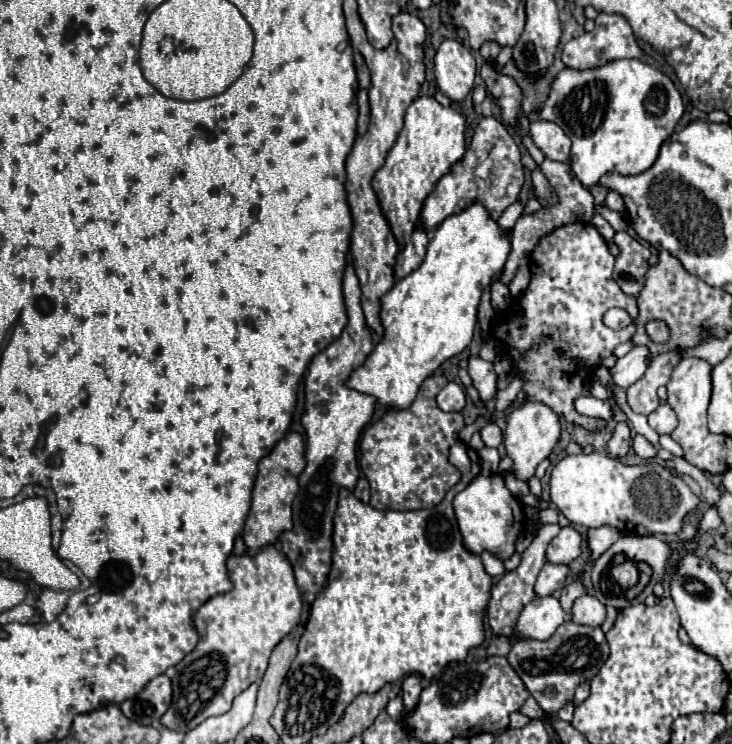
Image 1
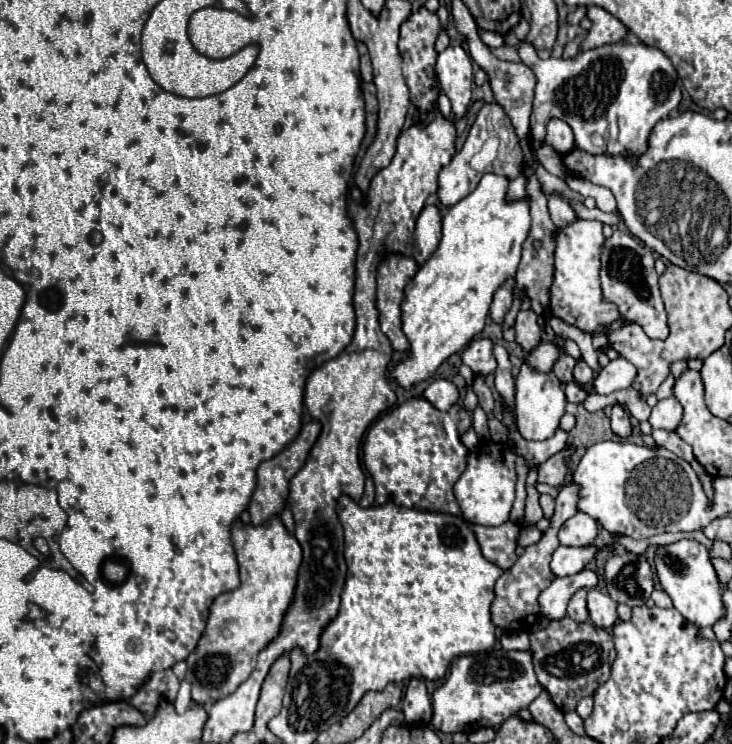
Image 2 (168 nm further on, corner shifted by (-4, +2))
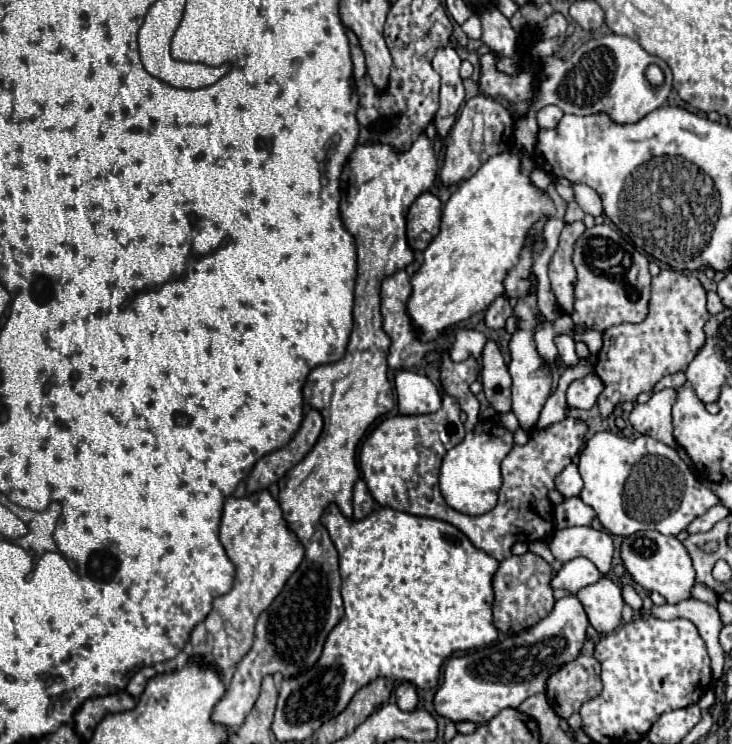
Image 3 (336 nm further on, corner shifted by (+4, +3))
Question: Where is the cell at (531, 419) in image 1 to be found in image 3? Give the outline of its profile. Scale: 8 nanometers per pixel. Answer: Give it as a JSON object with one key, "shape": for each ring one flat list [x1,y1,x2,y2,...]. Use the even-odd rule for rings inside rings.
{"shape":[[536,294,520,298,516,308,514,308,514,316,518,318,518,330,512,334,512,340,510,340,510,356,512,356,512,360,508,364,508,370,510,370,510,376,512,376,512,412,518,418,520,428,526,434,530,434,536,428,540,412,542,412,546,400,552,394,550,392,550,388,552,388,550,370,544,366,544,360,536,352,536,344,534,344,534,338,532,338,534,326,540,324,536,314,538,314]]}

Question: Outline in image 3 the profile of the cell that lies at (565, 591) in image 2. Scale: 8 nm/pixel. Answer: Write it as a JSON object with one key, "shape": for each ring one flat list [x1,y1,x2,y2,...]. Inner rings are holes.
{"shape":[[576,558,576,560,570,560,568,564,564,564,550,580,550,586,552,590,568,590,572,594,576,594,580,588,584,586,590,586,594,582,598,582,602,578,602,574,598,572,598,578,596,578,596,566,586,560,586,558]]}

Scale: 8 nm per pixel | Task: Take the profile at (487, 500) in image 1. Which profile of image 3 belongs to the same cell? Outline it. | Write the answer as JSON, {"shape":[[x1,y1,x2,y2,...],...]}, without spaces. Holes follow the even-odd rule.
{"shape":[[478,422,466,438,452,450,446,452,440,468,440,490,446,504,468,516,482,516,498,504,498,490,502,486,500,464,512,450,512,432,496,422],[510,436,510,442,504,438]]}

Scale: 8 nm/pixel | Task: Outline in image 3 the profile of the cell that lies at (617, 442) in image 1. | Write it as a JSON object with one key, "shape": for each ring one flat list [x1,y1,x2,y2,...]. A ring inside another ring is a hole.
{"shape":[[662,270,652,278,648,318,640,324,618,324,604,332,604,346,596,364,596,374,606,386,598,400,600,416,608,418,618,404,634,402,638,394,652,392,664,376,686,370,706,342,704,326,708,318,706,290,694,274]]}

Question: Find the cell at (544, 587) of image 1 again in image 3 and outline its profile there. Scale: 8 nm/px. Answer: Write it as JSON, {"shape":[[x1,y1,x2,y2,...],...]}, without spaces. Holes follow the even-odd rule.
{"shape":[[590,526,566,528,566,530,554,530,546,542,550,546,550,552,560,564,566,564,578,556,584,556,590,562,594,562,598,570,600,568,610,570,614,542,608,532,600,532]]}

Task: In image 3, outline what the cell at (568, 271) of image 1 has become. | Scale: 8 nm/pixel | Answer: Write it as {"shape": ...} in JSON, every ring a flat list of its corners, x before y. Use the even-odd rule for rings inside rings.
{"shape":[[584,222,566,224,560,234,558,248,550,260,548,276,562,314,574,312,574,286,578,282,578,274,572,264,572,254,574,254,574,244,584,234,584,230,586,230]]}

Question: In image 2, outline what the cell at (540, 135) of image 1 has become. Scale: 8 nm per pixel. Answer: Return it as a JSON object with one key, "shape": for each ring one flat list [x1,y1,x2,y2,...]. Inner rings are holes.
{"shape":[[550,119,546,143,558,153,568,153,574,145,574,133,572,133,570,125,566,121,560,121,560,119]]}

